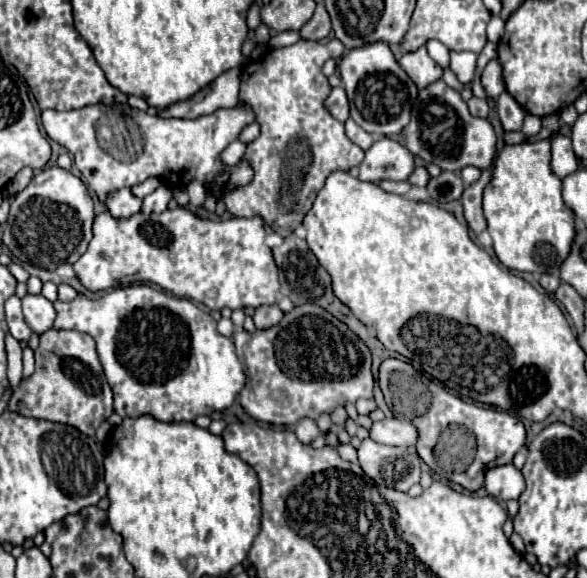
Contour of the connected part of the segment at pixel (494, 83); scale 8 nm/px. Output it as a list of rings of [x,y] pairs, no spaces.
[[[491,60],[487,64],[487,68],[483,70],[481,82],[483,82],[483,88],[485,88],[487,96],[491,96],[491,98],[497,98],[505,90],[505,82],[503,82],[499,60]]]

